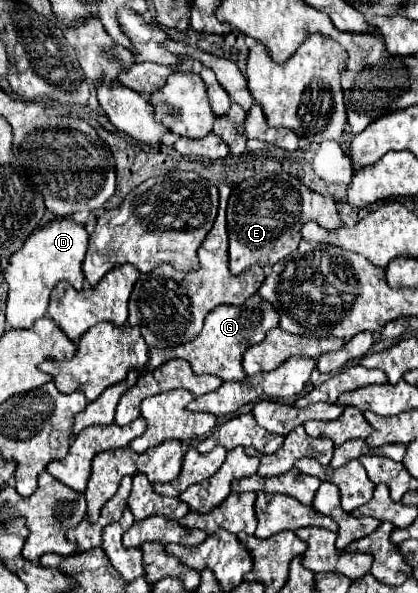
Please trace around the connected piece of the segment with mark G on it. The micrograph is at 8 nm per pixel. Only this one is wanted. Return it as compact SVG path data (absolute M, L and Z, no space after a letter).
M253 295L251 299L247 299L241 307L219 305L207 315L203 333L199 333L199 337L195 337L195 341L189 341L187 345L179 345L179 347L167 347L167 349L153 347L147 367L153 371L159 365L163 365L165 361L181 357L191 363L191 369L197 375L211 373L211 375L221 377L223 381L243 381L245 371L243 371L241 361L243 361L245 349L251 345L259 345L265 339L267 331L277 325L279 325L279 313L273 309L273 305L269 301L261 299L259 295Z

